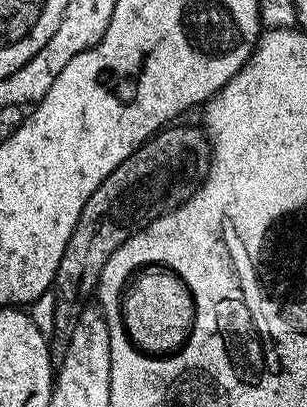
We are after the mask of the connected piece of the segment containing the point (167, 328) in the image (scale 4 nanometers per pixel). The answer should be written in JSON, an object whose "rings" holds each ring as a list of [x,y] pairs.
{"rings":[[[147,267],[132,276],[121,298],[121,320],[131,344],[148,355],[178,350],[195,326],[195,300],[179,274],[166,267]]]}

